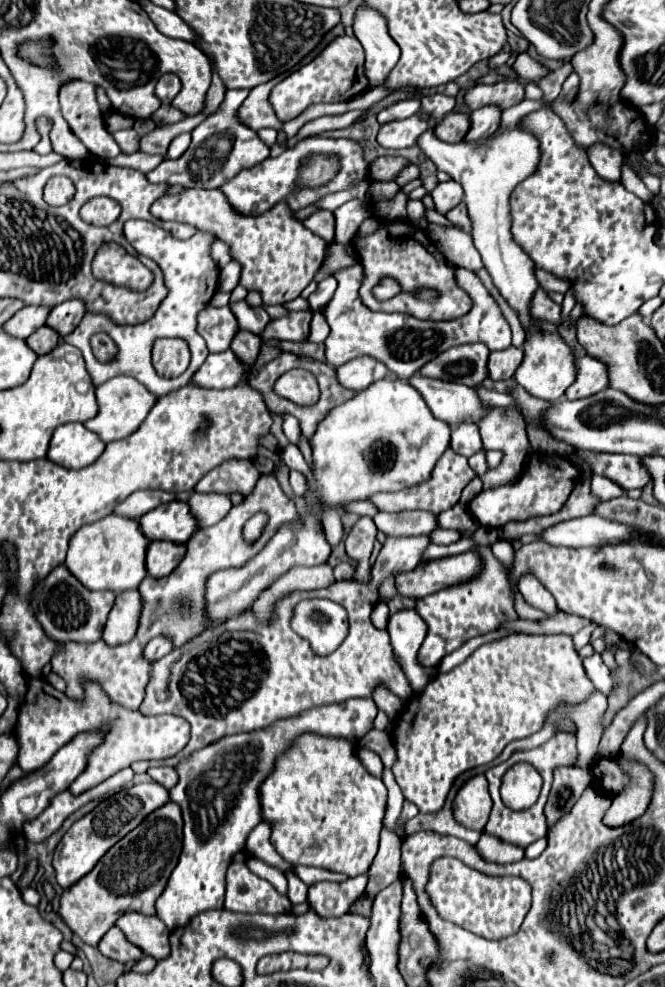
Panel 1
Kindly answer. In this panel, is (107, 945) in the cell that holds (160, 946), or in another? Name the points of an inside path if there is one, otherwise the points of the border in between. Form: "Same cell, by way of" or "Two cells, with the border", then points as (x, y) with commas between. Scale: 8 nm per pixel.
Two cells, with the border (115, 925), (120, 928), (120, 931), (123, 931), (127, 940), (141, 948), (144, 955)

